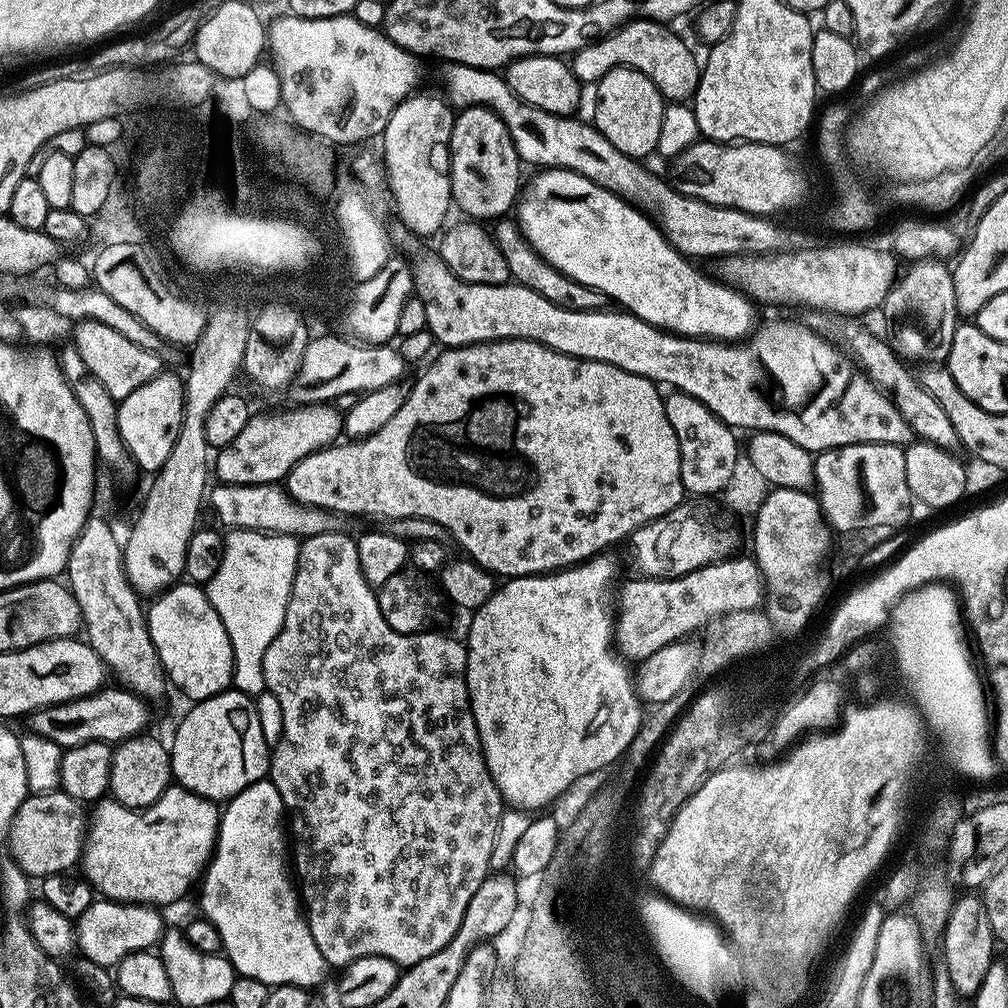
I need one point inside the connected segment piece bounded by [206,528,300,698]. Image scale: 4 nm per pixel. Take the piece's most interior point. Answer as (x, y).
(250, 593)

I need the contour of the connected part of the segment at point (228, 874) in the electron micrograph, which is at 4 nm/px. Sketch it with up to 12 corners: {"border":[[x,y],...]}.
{"border":[[271,779],[227,801],[199,888],[239,975],[330,972]]}

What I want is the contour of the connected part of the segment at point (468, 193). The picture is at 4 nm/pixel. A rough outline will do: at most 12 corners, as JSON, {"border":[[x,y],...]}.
{"border":[[498,114],[452,121],[452,202],[465,217],[513,211],[522,161]]}

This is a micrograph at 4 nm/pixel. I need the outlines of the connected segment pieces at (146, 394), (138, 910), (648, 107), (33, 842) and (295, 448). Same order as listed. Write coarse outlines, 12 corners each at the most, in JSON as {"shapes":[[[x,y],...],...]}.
{"shapes":[[[161,370],[116,409],[137,467],[155,474],[184,420],[185,381]],[[93,899],[74,920],[87,963],[111,969],[165,929],[155,907]],[[646,74],[598,81],[597,130],[645,158],[659,149],[666,101]],[[77,801],[20,803],[6,843],[21,873],[69,871],[82,854]],[[328,404],[252,414],[215,453],[228,484],[275,484],[341,432]]]}

